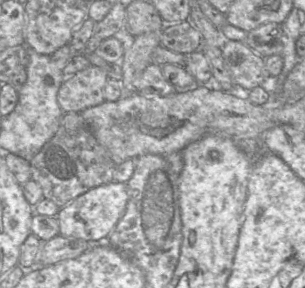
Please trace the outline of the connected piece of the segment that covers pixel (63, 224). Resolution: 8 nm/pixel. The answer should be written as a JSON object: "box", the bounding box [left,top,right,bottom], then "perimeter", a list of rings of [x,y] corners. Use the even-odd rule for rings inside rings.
{"box":[57,182,128,243],"perimeter":[[[109,182],[79,195],[57,213],[59,235],[90,243],[104,243],[117,222],[124,215],[128,201],[126,183]]]}

